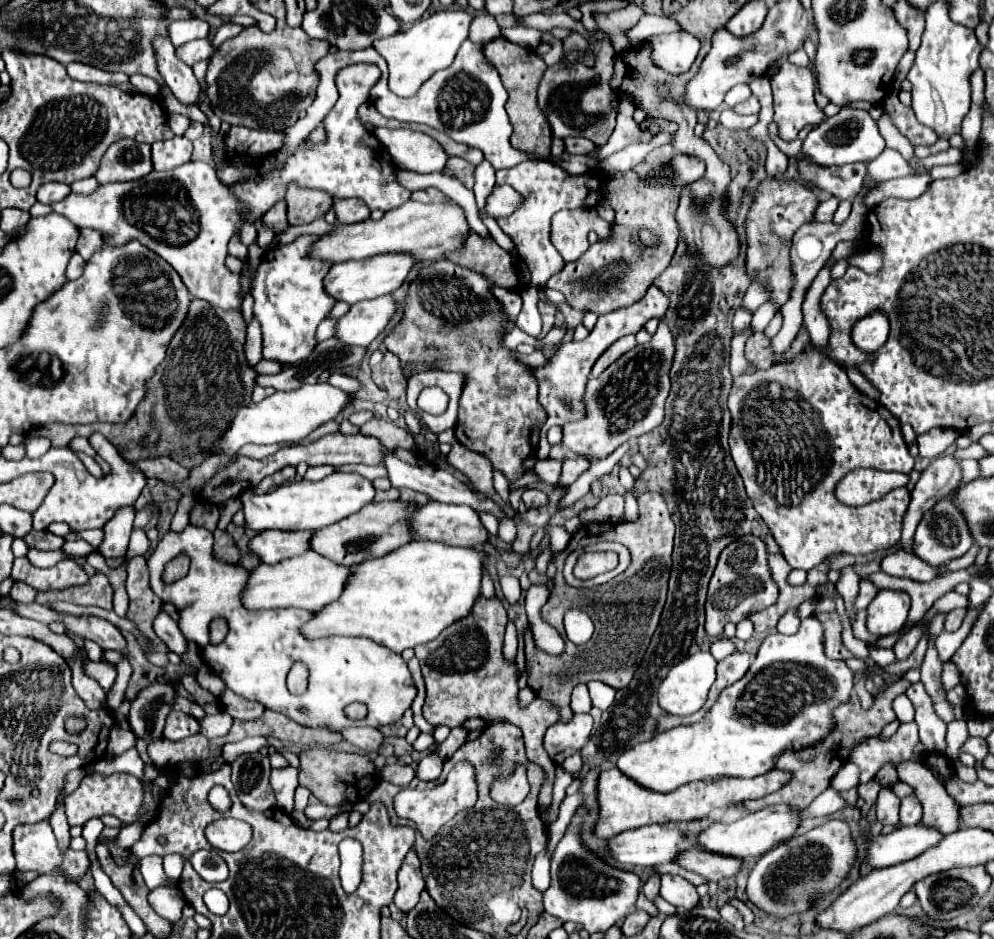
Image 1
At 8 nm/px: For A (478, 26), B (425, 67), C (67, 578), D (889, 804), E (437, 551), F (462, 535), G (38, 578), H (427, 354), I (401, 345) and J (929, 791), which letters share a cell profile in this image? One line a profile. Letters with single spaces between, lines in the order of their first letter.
A
B
C G
D
E
F
H I
J

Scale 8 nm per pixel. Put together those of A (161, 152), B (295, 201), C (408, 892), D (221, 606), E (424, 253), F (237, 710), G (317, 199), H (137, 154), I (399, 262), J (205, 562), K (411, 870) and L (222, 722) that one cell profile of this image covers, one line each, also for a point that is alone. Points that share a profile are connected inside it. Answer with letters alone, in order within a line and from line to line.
A
B G
C K
D J
E
F
H
I
L

